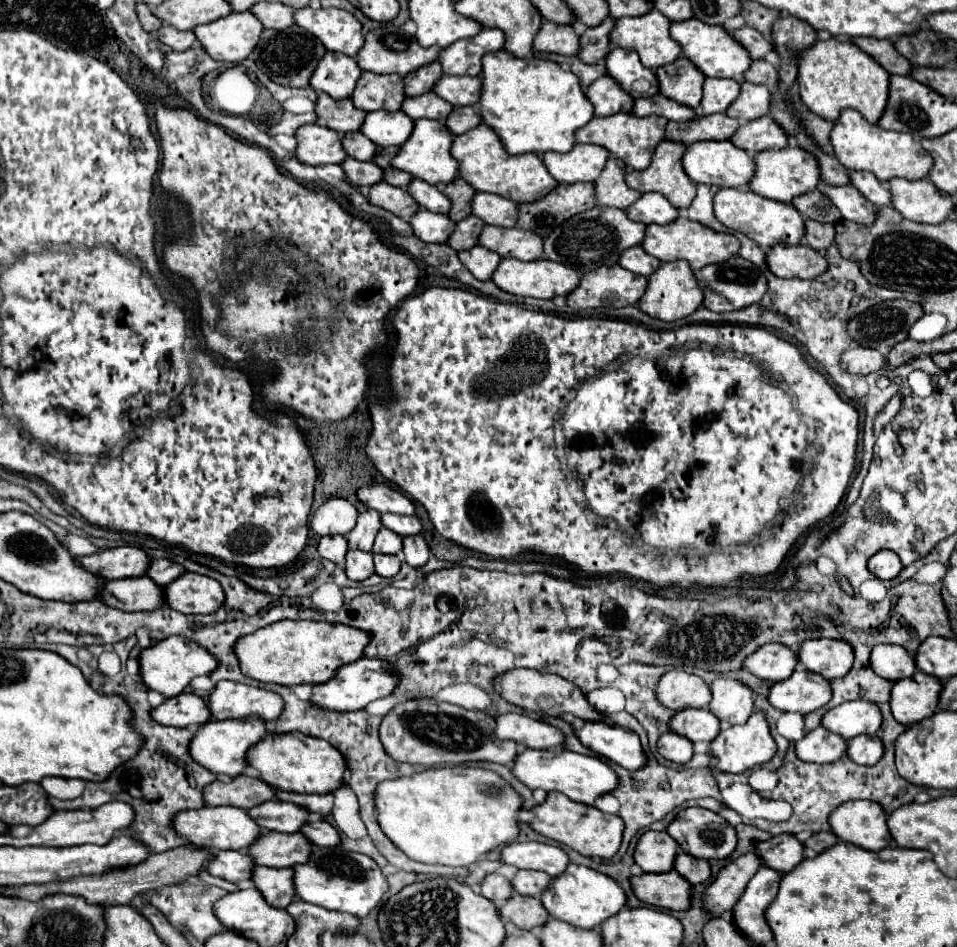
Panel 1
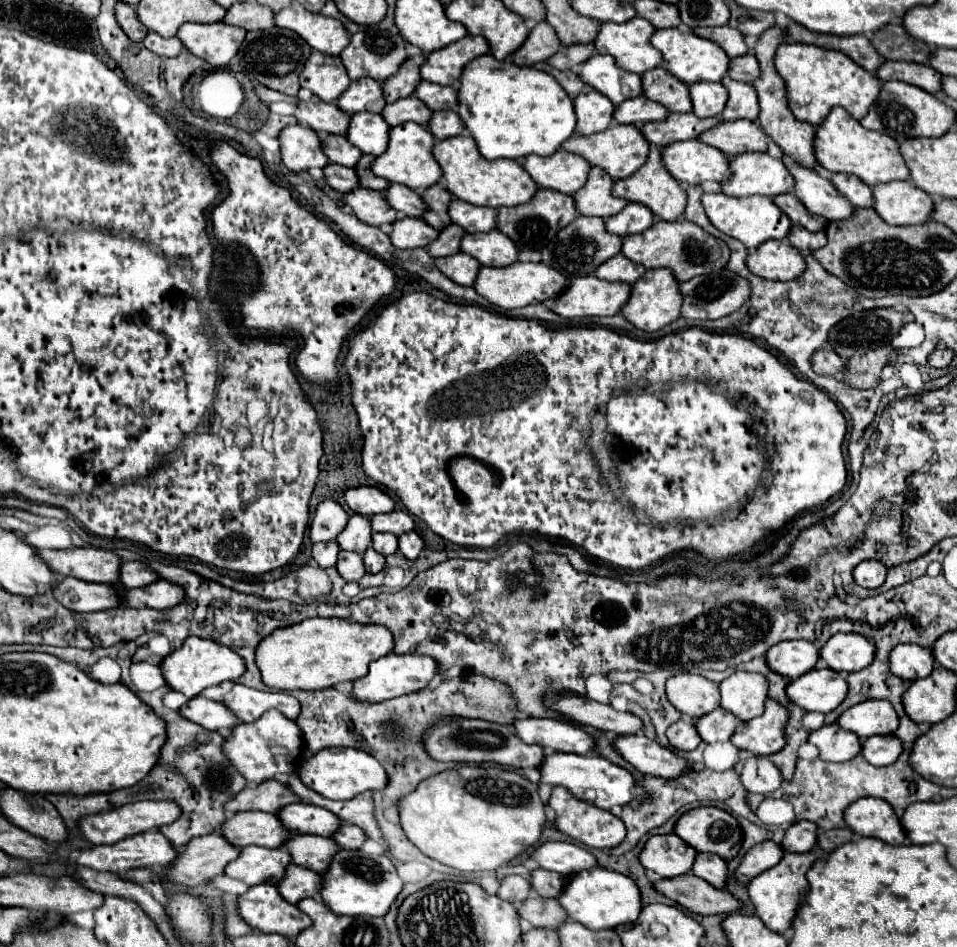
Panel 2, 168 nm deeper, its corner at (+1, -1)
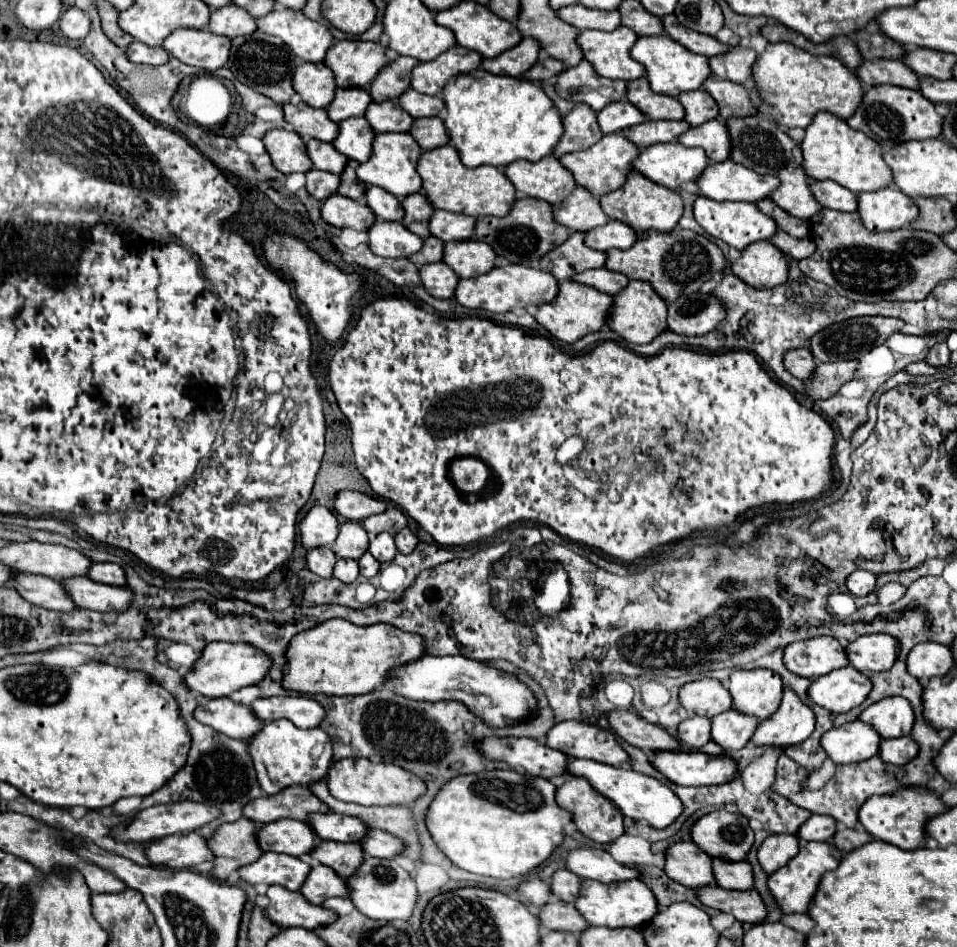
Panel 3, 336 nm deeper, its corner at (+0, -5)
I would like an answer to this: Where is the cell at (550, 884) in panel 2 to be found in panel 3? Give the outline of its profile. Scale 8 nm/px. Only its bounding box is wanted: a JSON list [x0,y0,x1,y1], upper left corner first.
[551,869,581,899]

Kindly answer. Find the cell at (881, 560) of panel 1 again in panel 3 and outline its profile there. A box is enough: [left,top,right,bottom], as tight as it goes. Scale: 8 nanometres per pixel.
[847,571,875,597]

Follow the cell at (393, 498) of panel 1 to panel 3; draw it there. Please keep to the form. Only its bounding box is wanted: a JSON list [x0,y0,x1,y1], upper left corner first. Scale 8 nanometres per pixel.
[333,491,387,521]

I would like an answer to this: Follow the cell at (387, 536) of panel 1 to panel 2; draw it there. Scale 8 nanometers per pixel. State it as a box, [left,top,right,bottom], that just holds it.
[372,533,398,555]

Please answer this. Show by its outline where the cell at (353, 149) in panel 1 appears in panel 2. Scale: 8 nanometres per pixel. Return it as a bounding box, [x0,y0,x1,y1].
[322,135,362,167]

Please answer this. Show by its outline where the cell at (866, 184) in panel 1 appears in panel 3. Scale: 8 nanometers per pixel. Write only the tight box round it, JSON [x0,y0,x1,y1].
[809,181,857,211]

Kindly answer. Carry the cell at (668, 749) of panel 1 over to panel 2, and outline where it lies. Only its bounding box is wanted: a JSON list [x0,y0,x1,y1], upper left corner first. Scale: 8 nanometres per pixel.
[668,721,700,751]

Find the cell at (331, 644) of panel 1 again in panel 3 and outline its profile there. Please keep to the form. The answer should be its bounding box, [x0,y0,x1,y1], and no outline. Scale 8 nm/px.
[283,619,425,695]

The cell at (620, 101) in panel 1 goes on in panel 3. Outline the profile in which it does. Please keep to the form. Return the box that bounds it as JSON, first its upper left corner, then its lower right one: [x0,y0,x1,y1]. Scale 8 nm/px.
[553,105,603,157]

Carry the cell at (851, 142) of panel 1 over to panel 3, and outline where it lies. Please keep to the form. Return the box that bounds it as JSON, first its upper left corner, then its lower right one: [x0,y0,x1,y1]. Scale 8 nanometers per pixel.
[801,111,893,193]

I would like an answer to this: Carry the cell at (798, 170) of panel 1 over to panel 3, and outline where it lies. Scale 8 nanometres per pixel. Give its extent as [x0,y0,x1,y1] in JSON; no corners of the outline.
[697,159,775,201]

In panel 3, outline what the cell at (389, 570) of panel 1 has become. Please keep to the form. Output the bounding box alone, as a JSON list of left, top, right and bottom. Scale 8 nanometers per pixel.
[359,553,379,577]

